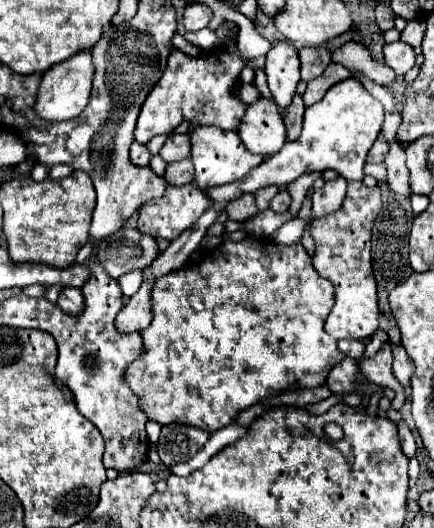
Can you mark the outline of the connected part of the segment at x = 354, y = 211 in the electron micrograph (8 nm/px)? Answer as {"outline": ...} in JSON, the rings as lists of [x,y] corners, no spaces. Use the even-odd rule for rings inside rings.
{"outline":[[[362,181],[348,183],[348,193],[342,207],[326,215],[322,219],[314,219],[310,225],[312,239],[316,241],[316,249],[312,255],[312,263],[318,275],[332,281],[336,305],[326,321],[326,333],[334,339],[356,339],[364,341],[378,329],[378,297],[376,297],[376,281],[372,275],[370,263],[370,239],[372,225],[382,209],[380,189],[366,187]]]}

